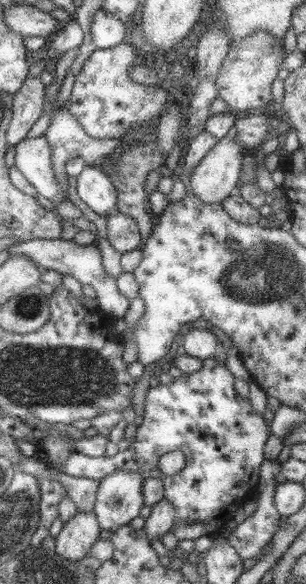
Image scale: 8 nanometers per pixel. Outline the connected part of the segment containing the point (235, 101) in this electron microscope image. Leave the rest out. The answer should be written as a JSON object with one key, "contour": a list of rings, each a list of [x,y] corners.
{"contour":[[[257,29],[239,41],[233,41],[228,50],[214,78],[220,104],[226,104],[232,113],[265,107],[271,100],[271,82],[277,78],[277,72],[285,68],[283,39],[277,39],[271,33]]]}

